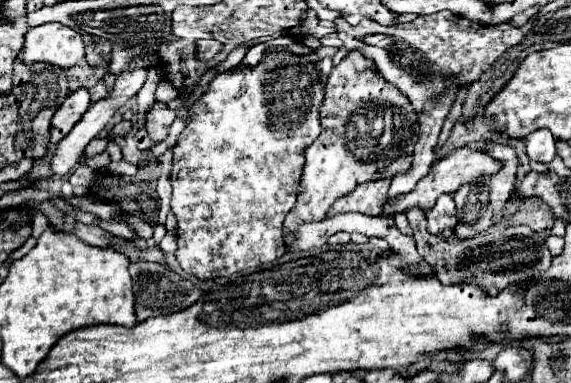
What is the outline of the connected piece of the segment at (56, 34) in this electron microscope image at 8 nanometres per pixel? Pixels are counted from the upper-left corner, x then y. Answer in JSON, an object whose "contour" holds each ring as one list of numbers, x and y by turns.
{"contour":[[64,24,34,26,26,34,22,48,24,62,48,62,60,68,80,64,84,58,84,42,80,34]]}

